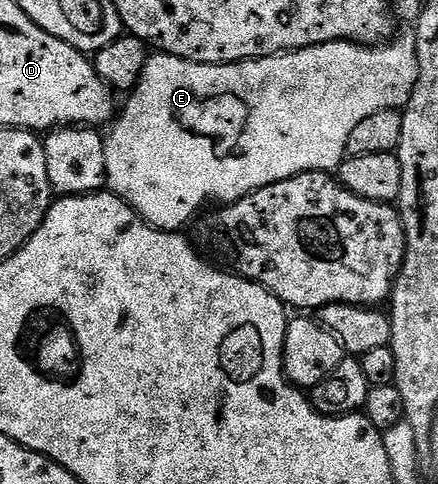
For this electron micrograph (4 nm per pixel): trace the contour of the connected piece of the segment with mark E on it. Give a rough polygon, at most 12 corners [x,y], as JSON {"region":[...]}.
{"region":[[415,38],[153,54],[105,141],[162,232],[404,109]]}

